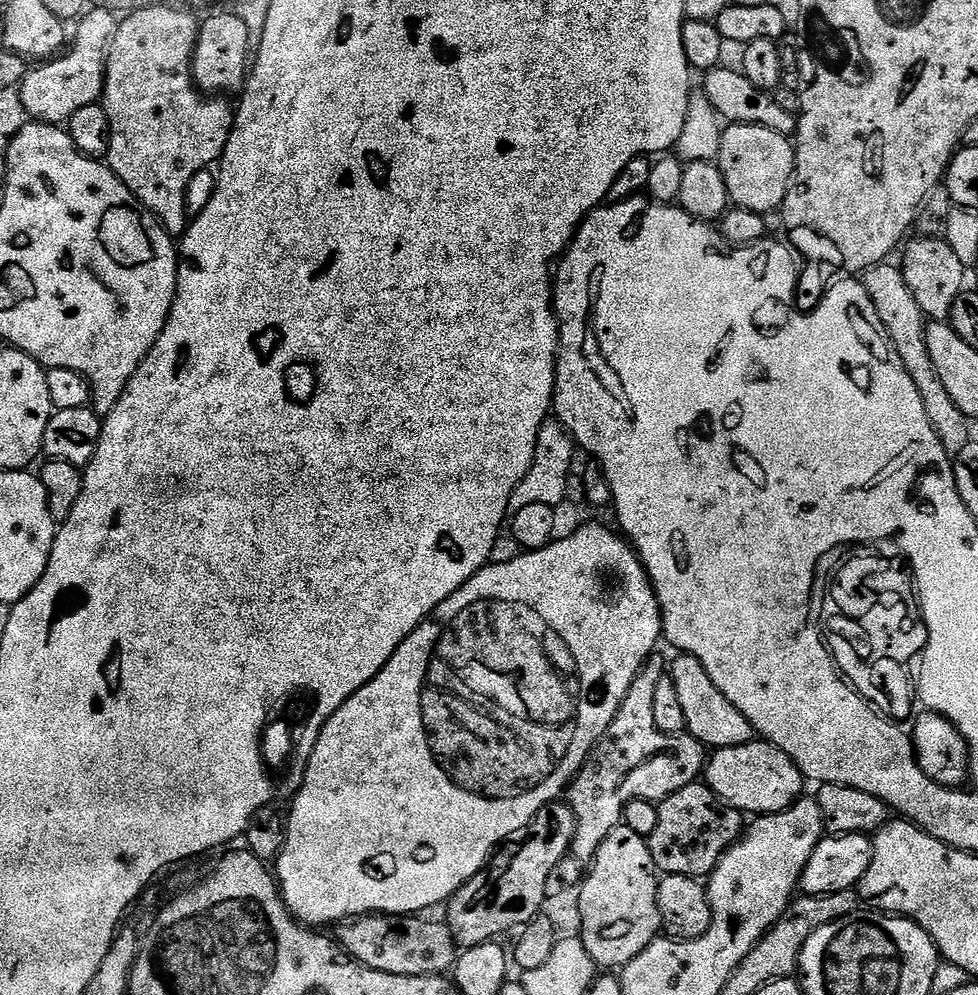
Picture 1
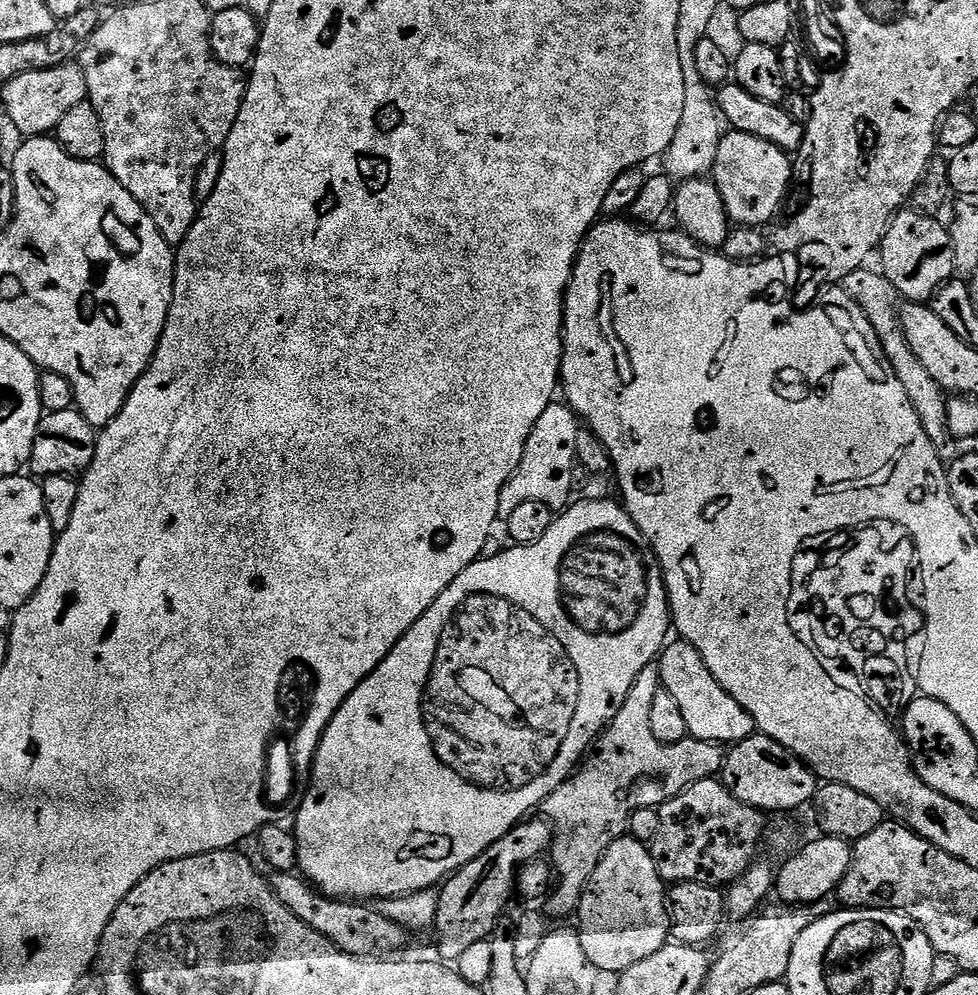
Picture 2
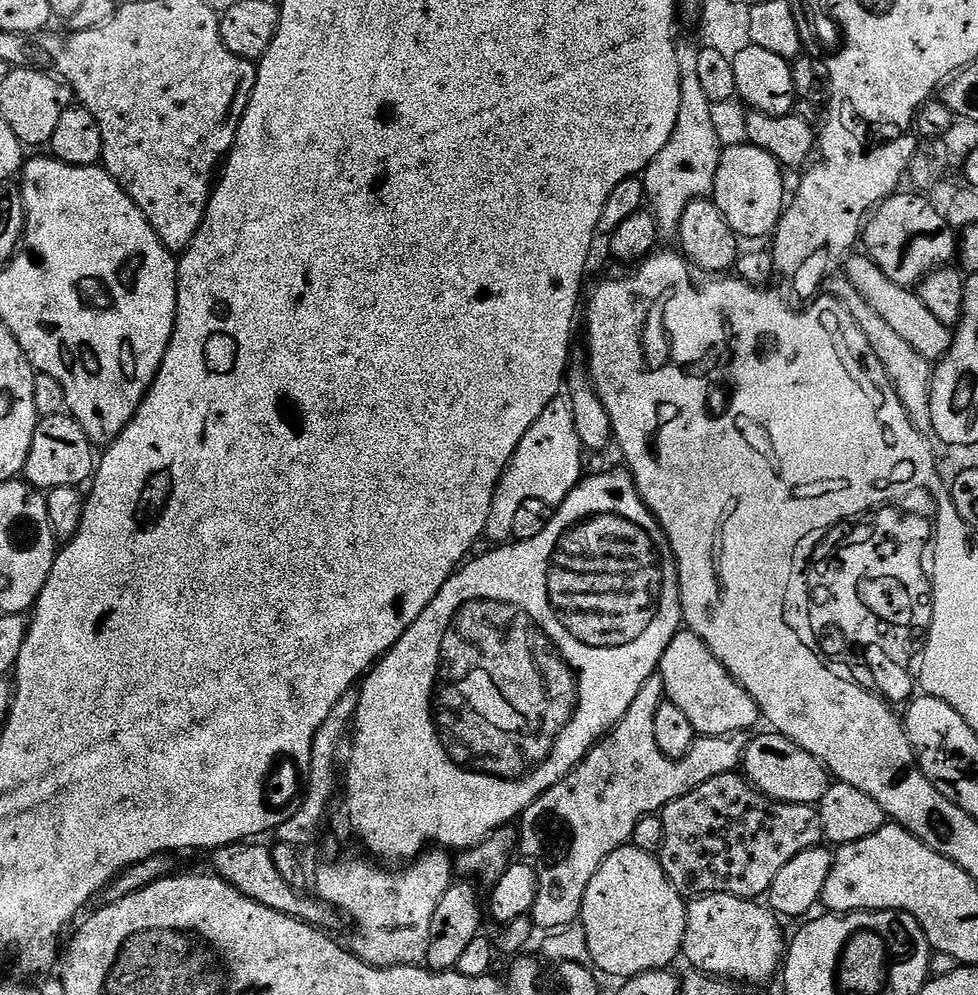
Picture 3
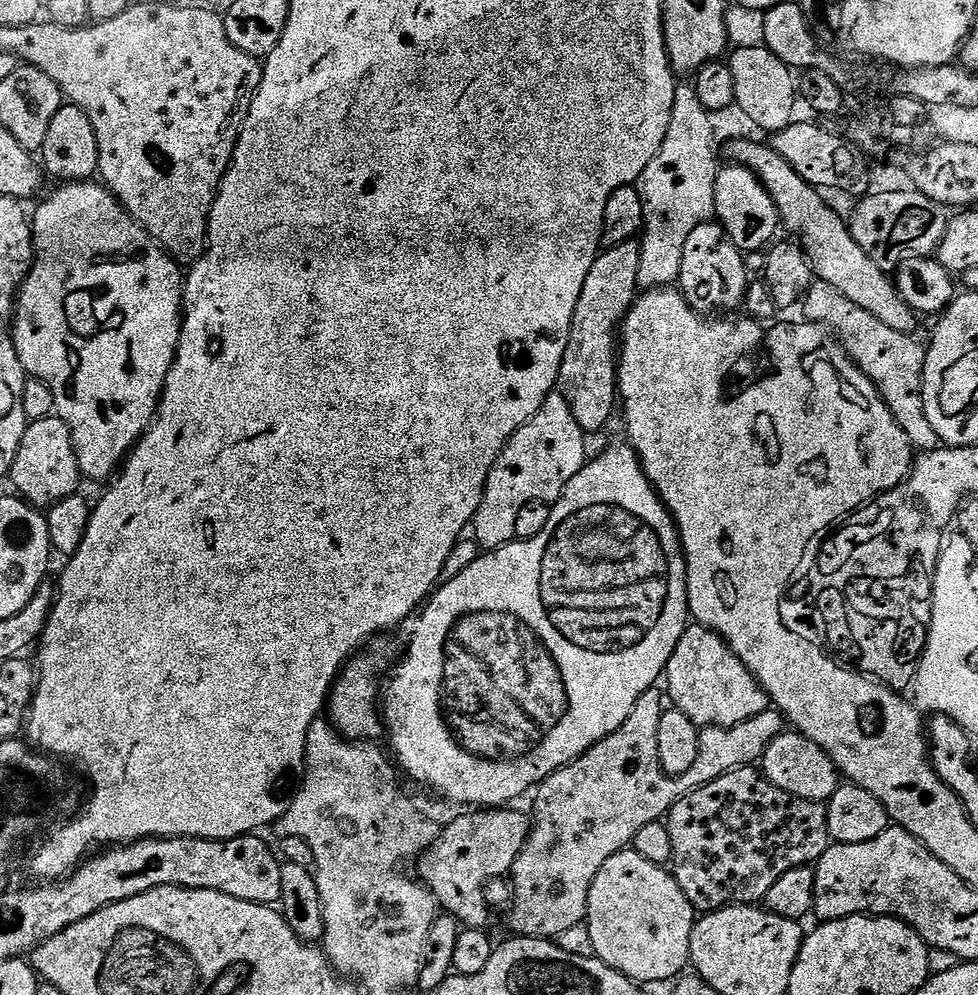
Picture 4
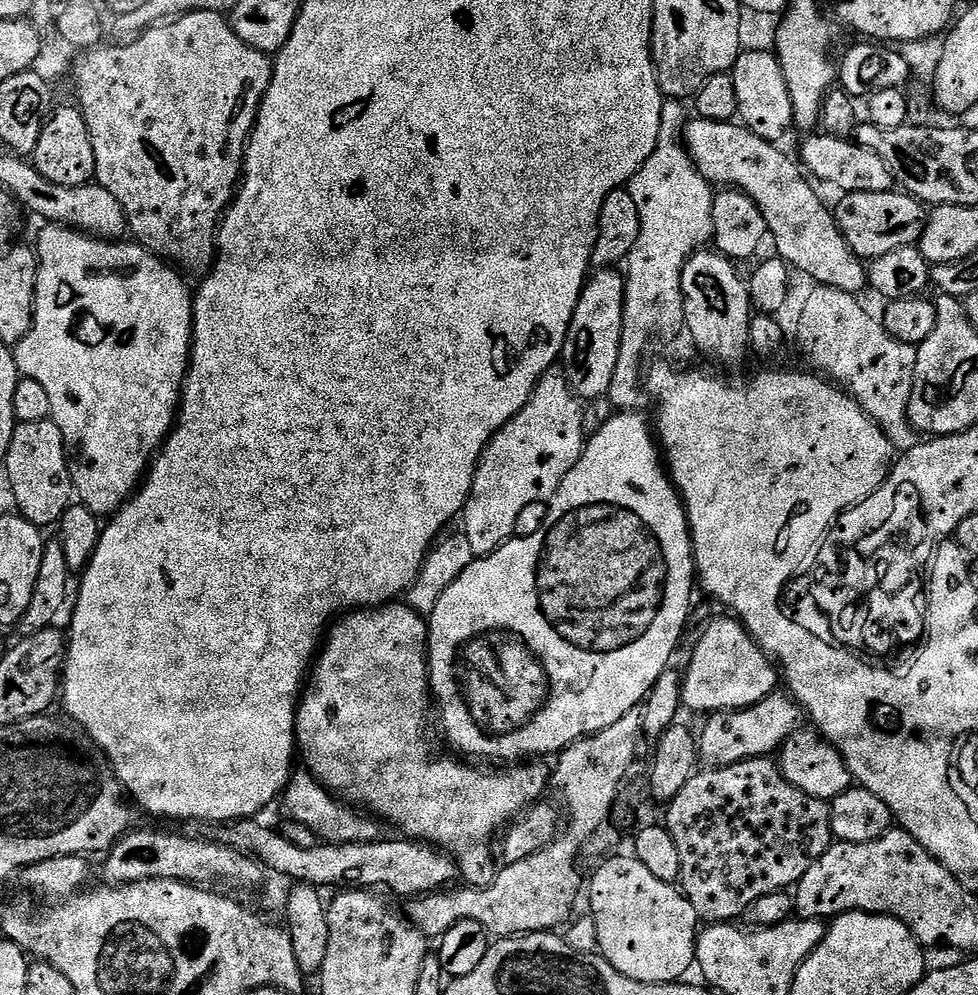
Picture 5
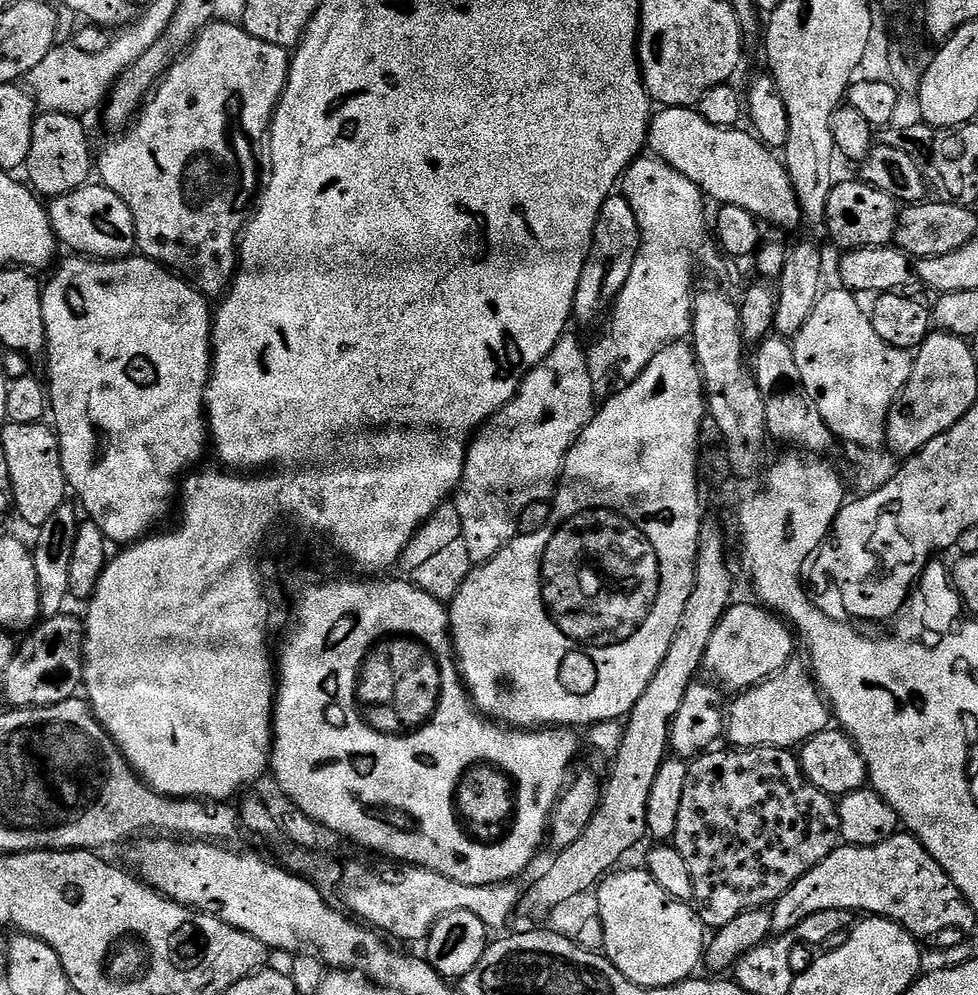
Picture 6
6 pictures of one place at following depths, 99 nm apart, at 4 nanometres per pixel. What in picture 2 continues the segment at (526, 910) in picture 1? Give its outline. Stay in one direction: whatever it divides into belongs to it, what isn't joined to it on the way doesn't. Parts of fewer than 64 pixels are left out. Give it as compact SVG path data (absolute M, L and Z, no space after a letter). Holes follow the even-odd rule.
M536 818L525 819L511 828L477 860L462 866L444 881L438 892L438 914L432 927L436 932L441 957L448 956L444 958L455 962L467 947L487 939L503 917L502 909L511 902L512 896L514 898L520 869L532 860L543 857L551 849L551 824L543 818L532 819Z

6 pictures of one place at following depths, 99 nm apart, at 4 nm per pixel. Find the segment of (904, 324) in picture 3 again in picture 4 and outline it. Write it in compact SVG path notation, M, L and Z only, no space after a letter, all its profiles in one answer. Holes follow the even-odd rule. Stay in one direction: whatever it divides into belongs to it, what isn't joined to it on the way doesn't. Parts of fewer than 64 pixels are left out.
M732 140L728 145L723 145L722 152L729 156L733 165L741 168L748 168L762 182L762 186L770 194L774 206L780 215L780 223L786 229L789 228L798 241L799 247L804 249L805 256L811 271L816 271L815 279L821 284L834 286L838 294L846 294L850 302L862 306L866 314L874 314L878 322L890 326L890 330L899 332L915 333L917 313L907 304L896 292L893 277L883 272L879 266L854 242L845 217L840 217L826 201L821 193L812 184L807 184L767 143L759 144L756 140ZM800 239L800 240L799 240Z

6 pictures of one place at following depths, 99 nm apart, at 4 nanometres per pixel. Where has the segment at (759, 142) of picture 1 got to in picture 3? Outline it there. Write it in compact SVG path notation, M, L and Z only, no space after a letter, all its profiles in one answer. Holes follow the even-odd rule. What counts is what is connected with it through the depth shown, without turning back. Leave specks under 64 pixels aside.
M747 142L732 144L723 149L720 154L720 165L718 174L714 178L711 199L715 200L718 210L726 218L726 222L732 227L737 237L748 240L760 240L771 237L776 229L776 224L783 215L786 207L786 196L784 200L784 175L785 169L766 150L758 150L758 146Z

